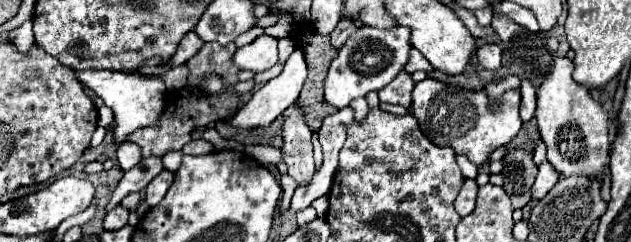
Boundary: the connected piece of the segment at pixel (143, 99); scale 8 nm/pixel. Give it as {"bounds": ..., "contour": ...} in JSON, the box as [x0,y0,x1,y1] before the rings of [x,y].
{"bounds":[75,71,167,143],"contour":[[[75,71],[75,77],[85,87],[95,91],[105,101],[107,107],[113,109],[117,121],[117,127],[113,131],[115,143],[123,143],[129,133],[141,127],[155,125],[163,113],[167,89],[163,81],[157,77],[145,77],[139,73],[121,73],[121,71]]]}

